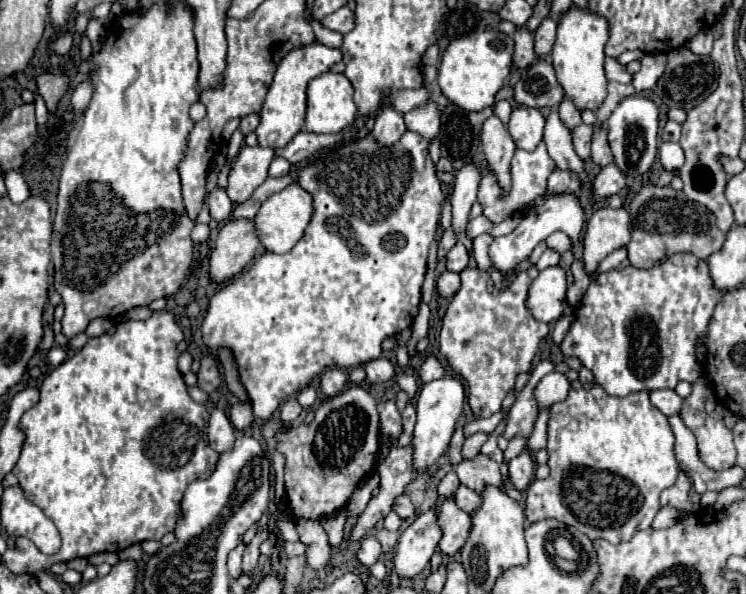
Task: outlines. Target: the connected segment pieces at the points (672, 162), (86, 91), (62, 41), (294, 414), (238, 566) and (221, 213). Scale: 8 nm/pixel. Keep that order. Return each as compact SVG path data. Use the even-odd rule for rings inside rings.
M664 142L660 146L660 162L666 170L676 170L684 164L684 152L676 142Z
M88 82L78 84L74 88L74 94L72 94L72 110L74 110L76 116L80 116L86 110L90 98L92 98L92 86Z
M60 34L54 42L52 42L52 50L56 52L56 54L68 54L70 52L70 48L72 48L72 36L70 34Z
M290 398L280 408L280 420L284 424L292 424L300 416L300 412L302 412L302 406L296 402L296 398Z
M244 544L236 546L230 554L228 554L228 574L232 578L238 578L242 574L242 552L244 552Z
M216 186L212 192L210 192L210 198L208 198L208 204L210 204L210 214L216 222L224 222L232 216L232 200L228 198L226 194L226 188L220 188Z

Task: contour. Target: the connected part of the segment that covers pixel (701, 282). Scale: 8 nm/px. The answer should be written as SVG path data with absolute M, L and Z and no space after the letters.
M674 254L648 270L638 270L632 266L608 270L590 284L578 306L576 320L560 348L564 356L576 356L582 366L592 370L596 382L612 396L628 396L640 390L650 392L658 388L676 388L680 380L692 382L700 376L696 350L700 344L708 342L708 324L724 294L724 290L712 284L708 264L694 254Z

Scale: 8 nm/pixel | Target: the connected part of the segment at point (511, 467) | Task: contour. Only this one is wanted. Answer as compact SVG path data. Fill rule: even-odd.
M528 450L508 462L508 478L516 490L524 492L528 488L528 484L534 480L534 466L536 464Z

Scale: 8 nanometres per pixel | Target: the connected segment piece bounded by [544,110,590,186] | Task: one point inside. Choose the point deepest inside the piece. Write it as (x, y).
(556, 136)

